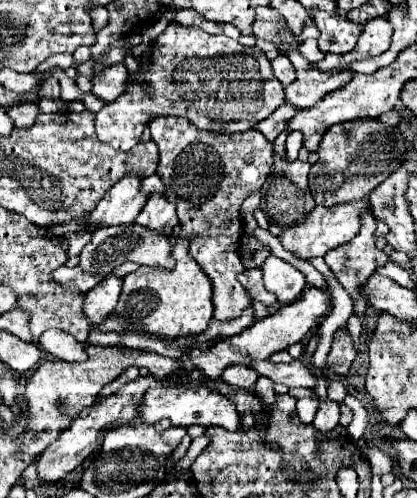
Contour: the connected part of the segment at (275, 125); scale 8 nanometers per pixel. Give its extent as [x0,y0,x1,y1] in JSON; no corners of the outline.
[255,105,299,141]

